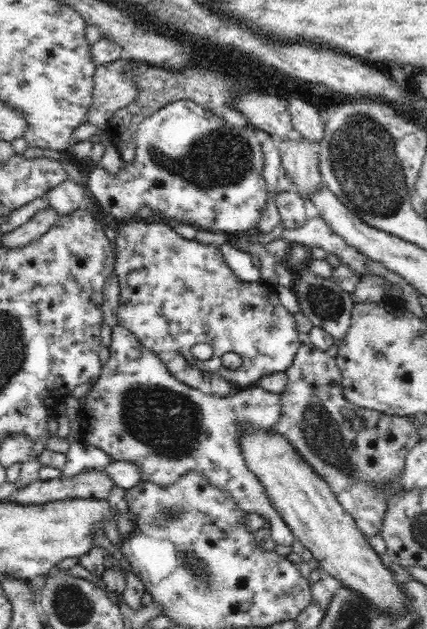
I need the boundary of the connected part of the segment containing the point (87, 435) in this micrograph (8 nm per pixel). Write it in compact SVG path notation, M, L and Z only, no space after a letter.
M117 323L111 328L111 343L108 347L110 350L110 357L107 360L107 363L103 364L99 380L92 385L92 388L87 395L87 403L81 408L83 413L85 413L83 414L83 418L80 419L81 440L106 450L109 454L113 455L113 459L115 459L115 461L124 459L135 463L141 463L141 465L143 465L141 466L141 469L143 469L143 481L151 480L153 482L167 484L175 482L176 479L188 474L191 470L203 471L203 475L207 476L207 479L211 479L211 483L215 486L221 486L223 490L229 490L230 495L237 499L243 510L246 510L246 512L249 513L257 511L263 515L265 519L268 518L271 520L272 537L276 545L293 545L293 541L295 539L293 531L287 526L287 524L285 524L285 521L281 518L280 513L273 508L273 505L269 502L267 495L264 493L263 487L257 481L257 478L245 467L244 459L239 452L239 444L237 442L236 423L239 423L240 420L247 420L251 423L255 423L255 427L275 428L275 425L278 423L281 416L279 394L271 392L270 390L265 390L265 388L261 387L259 384L246 386L246 388L242 389L243 392L239 392L239 394L235 394L231 397L202 394L199 389L187 386L180 377L173 375L167 369L167 365L159 359L158 355L150 348L147 348L137 338L137 335L134 332L131 332L126 326Z

